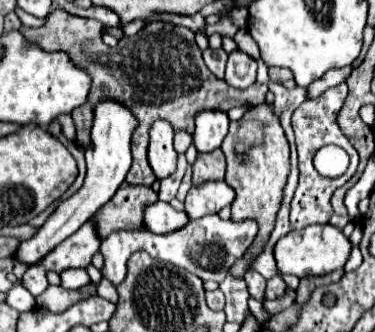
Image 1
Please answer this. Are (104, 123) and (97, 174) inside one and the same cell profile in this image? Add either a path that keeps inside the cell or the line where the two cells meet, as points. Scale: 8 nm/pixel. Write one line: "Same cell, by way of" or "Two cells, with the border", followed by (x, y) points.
Same cell, by way of (103, 149)

